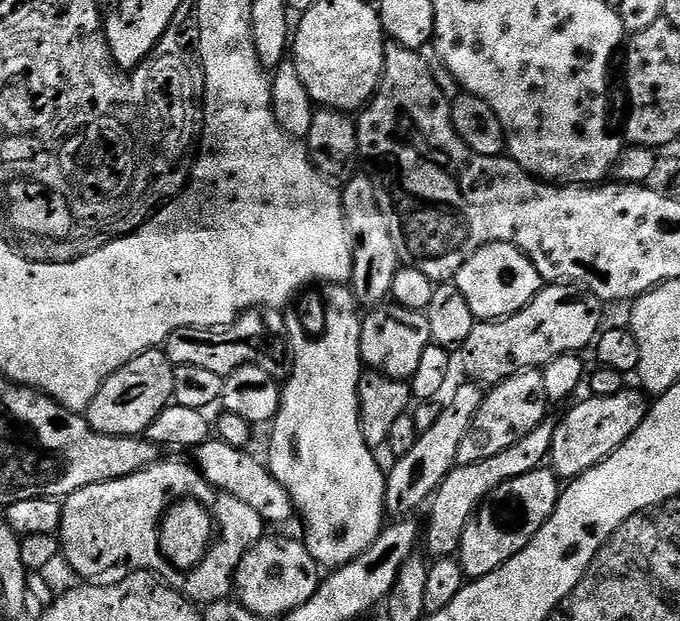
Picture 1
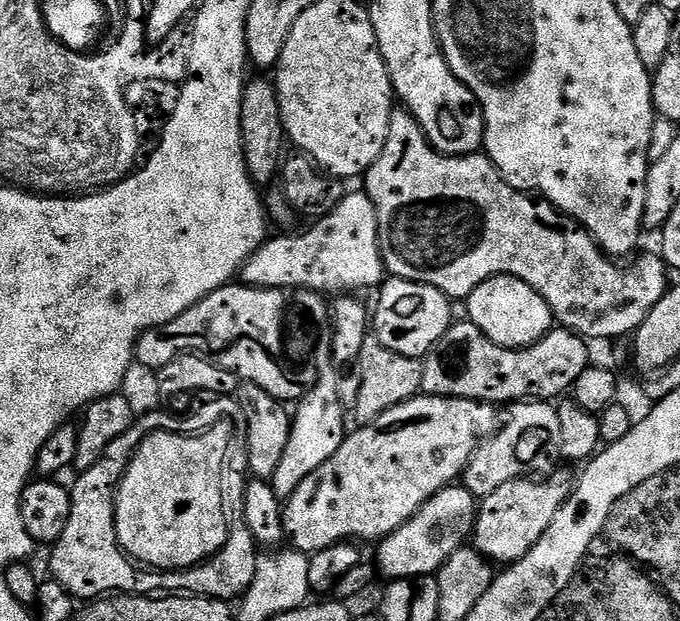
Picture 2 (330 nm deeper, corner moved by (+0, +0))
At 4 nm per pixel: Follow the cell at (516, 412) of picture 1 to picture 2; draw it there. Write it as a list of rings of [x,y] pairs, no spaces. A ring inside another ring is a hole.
[[[525,400],[515,404],[507,405],[508,421],[503,421],[502,427],[496,435],[485,440],[477,448],[476,453],[470,458],[468,465],[464,467],[462,473],[462,486],[477,498],[489,496],[496,486],[496,454],[500,456],[512,456],[512,452],[520,452],[520,456],[529,456],[532,454],[543,453],[545,451],[540,440],[546,440],[551,446],[559,445],[560,435],[558,434],[558,414],[556,413],[556,404],[542,400]]]

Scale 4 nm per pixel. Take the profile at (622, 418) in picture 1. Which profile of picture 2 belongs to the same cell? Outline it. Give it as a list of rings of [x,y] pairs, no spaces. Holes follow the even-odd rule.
[[[556,472],[549,480],[521,478],[499,486],[498,490],[479,501],[476,527],[472,530],[471,543],[489,562],[507,566],[522,559],[546,534],[550,522],[572,494],[573,485],[568,484],[564,472]]]

